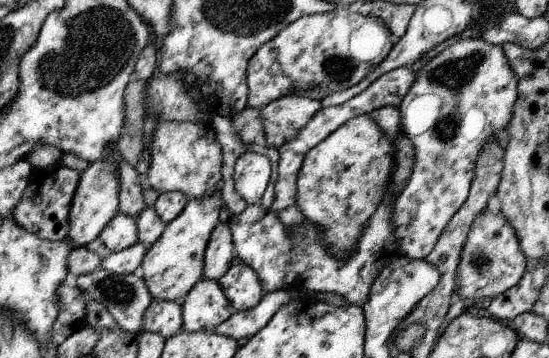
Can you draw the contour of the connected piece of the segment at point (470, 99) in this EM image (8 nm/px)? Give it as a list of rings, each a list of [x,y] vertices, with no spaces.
[[[483,38],[460,39],[417,71],[413,85],[406,91],[401,104],[397,105],[402,130],[415,148],[411,176],[406,187],[394,198],[391,213],[395,239],[399,239],[397,247],[403,256],[411,257],[411,260],[424,260],[435,248],[451,217],[467,201],[475,177],[477,159],[485,143],[489,139],[495,139],[499,145],[505,144],[507,127],[519,99],[518,85],[517,75],[511,69],[502,45],[487,43]]]

